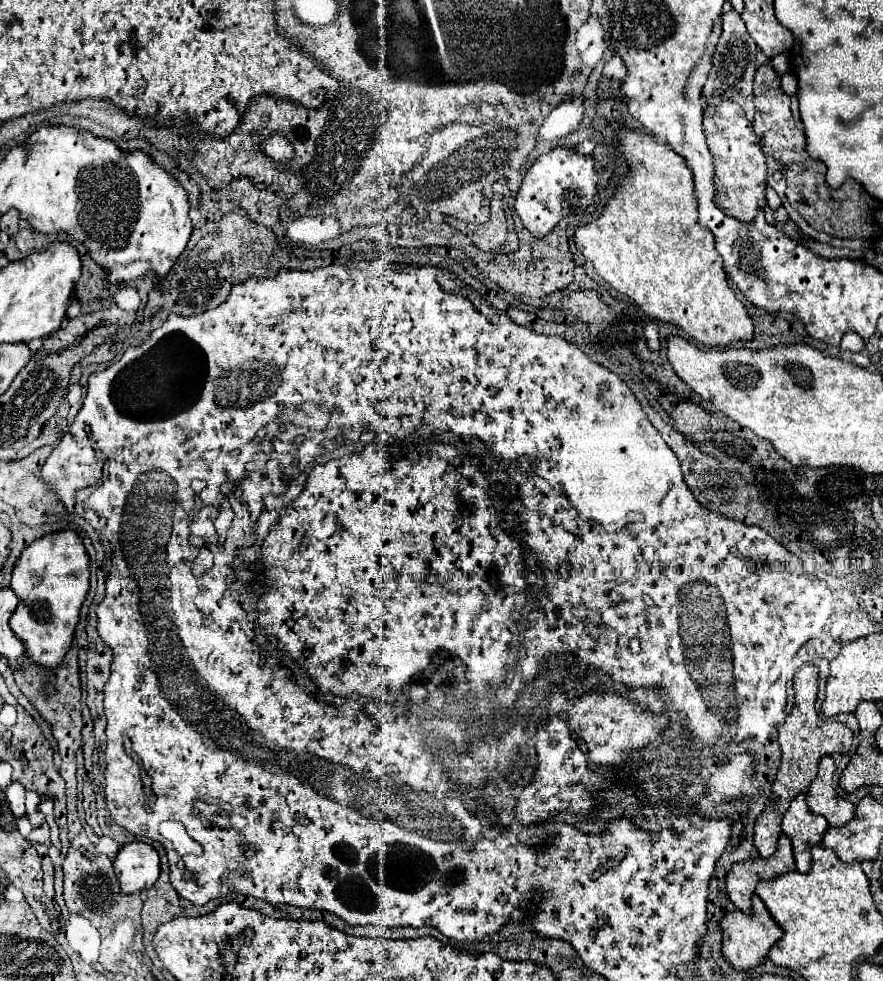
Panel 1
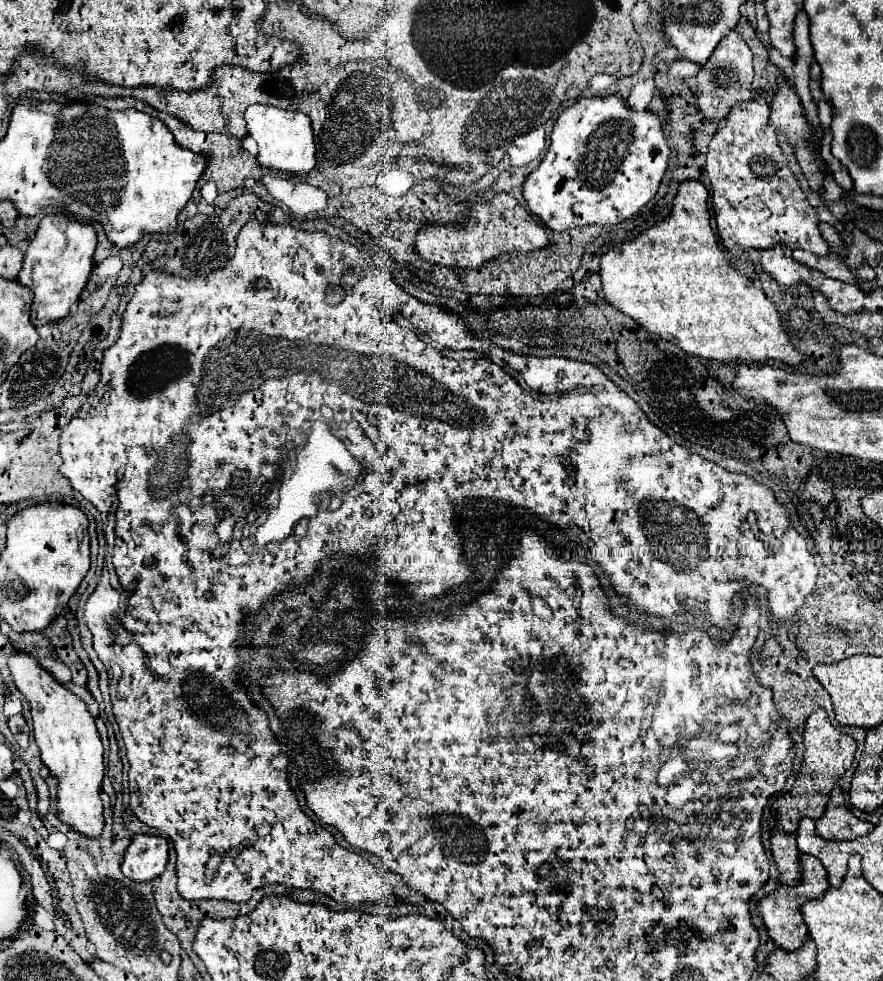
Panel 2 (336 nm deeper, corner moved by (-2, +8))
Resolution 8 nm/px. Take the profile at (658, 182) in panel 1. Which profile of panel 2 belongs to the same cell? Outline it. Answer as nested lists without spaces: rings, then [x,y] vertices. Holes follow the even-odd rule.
[[[702,181],[680,183],[670,217],[650,227],[644,235],[638,235],[636,239],[622,243],[602,255],[600,277],[606,301],[610,305],[632,317],[648,333],[660,335],[664,341],[678,345],[686,353],[720,363],[764,363],[770,359],[794,367],[804,363],[804,355],[792,347],[788,331],[782,325],[782,317],[776,311],[774,303],[748,277],[732,269],[730,261],[726,259],[726,253],[710,225],[708,191]]]

